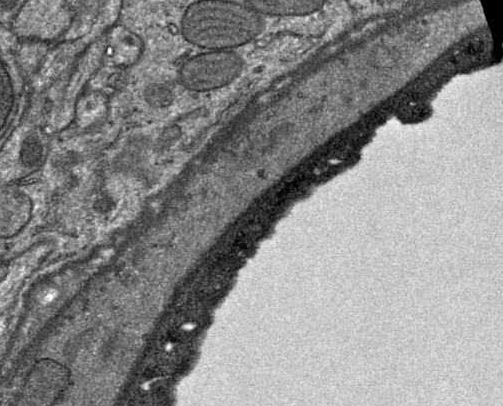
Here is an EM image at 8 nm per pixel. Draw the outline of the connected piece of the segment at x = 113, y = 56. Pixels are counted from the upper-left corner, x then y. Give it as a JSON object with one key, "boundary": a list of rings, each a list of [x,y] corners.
{"boundary":[[[119,24],[106,32],[106,39],[103,65],[128,67],[134,64],[142,53],[143,41]]]}

